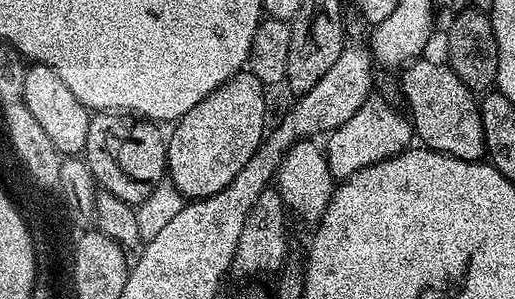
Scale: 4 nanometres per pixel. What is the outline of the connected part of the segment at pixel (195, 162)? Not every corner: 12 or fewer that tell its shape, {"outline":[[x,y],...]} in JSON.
{"outline":[[243,69],[173,124],[169,182],[207,199],[268,131],[267,84]]}

